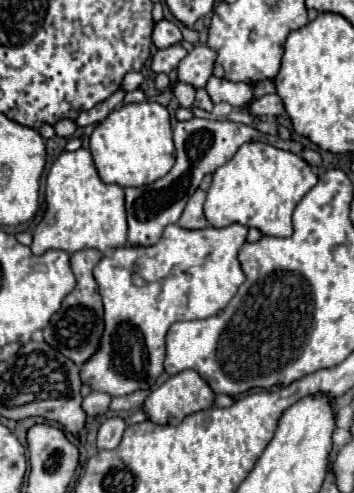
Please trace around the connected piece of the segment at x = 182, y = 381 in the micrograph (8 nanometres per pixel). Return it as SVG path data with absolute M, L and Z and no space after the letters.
M180 371L178 375L166 379L158 389L154 389L142 411L152 423L158 425L178 425L184 417L208 409L214 403L214 391L196 371Z

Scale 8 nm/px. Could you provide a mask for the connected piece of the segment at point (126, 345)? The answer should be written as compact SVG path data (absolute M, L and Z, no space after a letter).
M234 223L222 229L206 227L198 231L188 231L178 225L168 225L162 239L152 247L118 247L116 251L102 257L94 267L94 277L100 287L104 303L104 335L100 351L80 367L80 377L92 387L92 391L102 391L112 397L128 395L138 389L150 389L156 377L164 371L164 337L172 323L206 319L222 311L228 301L236 295L238 287L244 283L244 273L238 261L238 249L246 241L248 227Z

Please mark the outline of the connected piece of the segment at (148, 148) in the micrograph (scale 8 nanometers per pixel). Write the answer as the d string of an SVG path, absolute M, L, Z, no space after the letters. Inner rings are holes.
M128 103L108 113L90 135L90 153L104 183L140 187L164 177L174 165L174 141L168 109L160 103Z

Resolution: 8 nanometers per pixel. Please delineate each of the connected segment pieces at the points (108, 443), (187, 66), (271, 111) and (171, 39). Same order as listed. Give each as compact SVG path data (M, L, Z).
M120 417L106 419L98 429L98 449L114 449L122 439L124 429L126 429L124 419Z
M196 45L194 51L190 51L180 65L176 67L178 73L178 83L192 85L194 89L200 89L206 85L208 77L212 75L216 53L208 49L206 45Z
M274 93L274 95L262 95L260 99L254 99L248 103L248 113L256 115L256 117L276 117L284 111L282 99Z
M162 19L160 23L154 25L152 41L154 41L154 45L158 49L166 49L166 47L172 47L172 45L180 43L182 41L182 33L180 33L180 29L174 23Z

